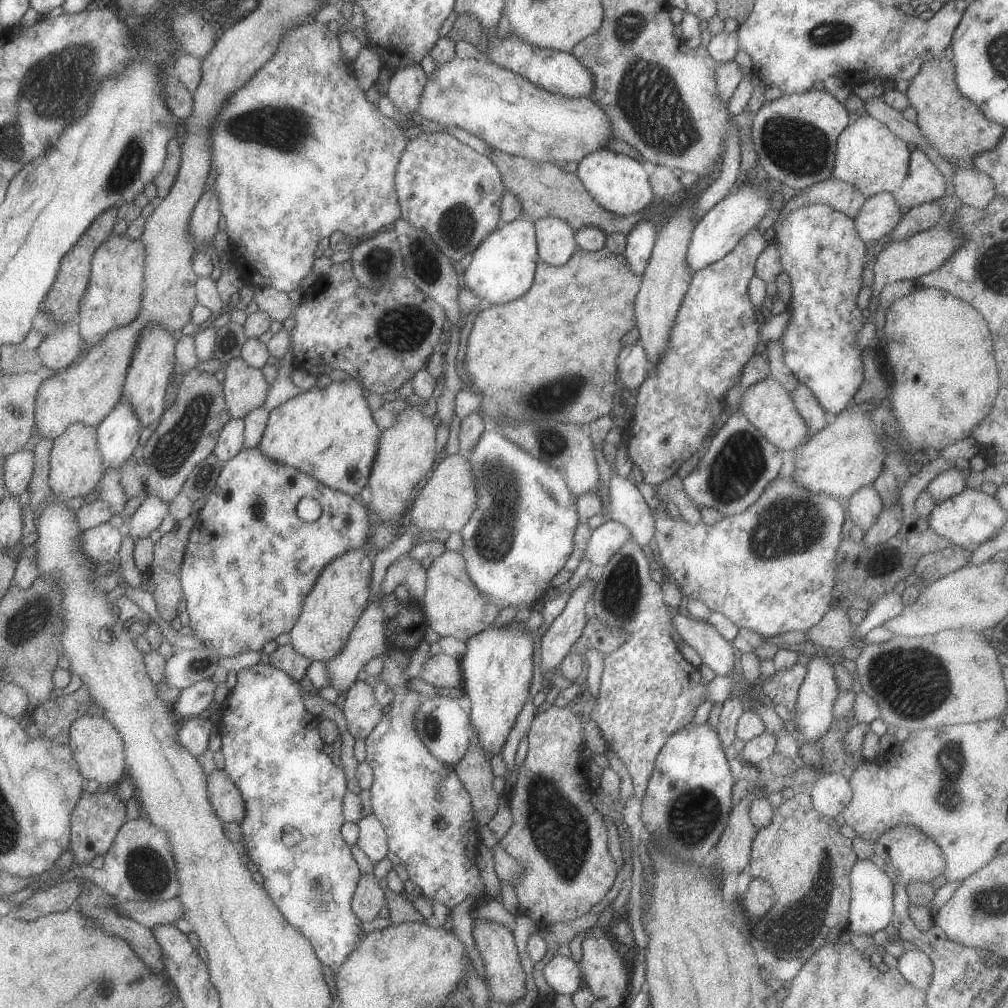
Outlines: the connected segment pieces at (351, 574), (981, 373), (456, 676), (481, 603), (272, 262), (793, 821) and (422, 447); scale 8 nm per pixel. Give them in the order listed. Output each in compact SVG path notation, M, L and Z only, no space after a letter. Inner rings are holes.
M369 549L348 550L320 572L314 588L306 596L302 614L289 632L294 650L308 660L326 662L344 650L356 621L362 616L370 596L372 564Z
M917 285L917 288L908 295L905 295L904 298L895 299L887 308L885 318L885 343L883 344L884 350L882 350L882 352L886 354L887 362L890 363L892 374L894 374L894 384L892 384L890 396L891 413L895 415L900 426L900 432L902 432L902 436L908 440L908 444L910 444L913 449L921 449L922 456L933 456L939 451L944 450L946 446L950 446L954 444L954 442L958 442L958 440L964 440L964 438L969 437L973 428L978 426L978 424L990 414L993 408L993 403L1000 390L1001 382L999 368L996 364L994 343L992 342L992 336L990 336L990 330L988 330L988 322L986 322L985 318L982 318L982 313L979 310L974 310L971 304L962 302L960 298L948 294L945 290L924 285Z
M443 650L424 662L418 677L434 688L460 688L461 663Z
M450 550L436 558L427 569L427 583L421 604L426 615L427 626L438 636L454 636L462 641L480 634L498 618L500 610L488 596L482 596L466 572L466 560L460 552Z
M326 17L300 24L292 28L278 44L276 54L242 88L238 88L222 106L220 114L212 126L212 169L216 171L214 189L218 194L220 212L226 218L226 234L232 249L231 261L243 270L245 276L252 279L252 285L263 284L278 291L289 293L300 288L300 282L310 274L314 264L314 252L322 238L328 238L334 232L348 234L355 241L374 236L379 231L392 228L401 218L400 205L396 190L396 170L404 147L409 139L404 136L405 126L394 119L386 118L374 103L366 100L366 93L358 86L358 81L350 74L349 63L344 62L338 35L330 32Z
M797 791L791 799L775 808L772 822L757 831L751 846L749 870L753 878L770 882L774 890L774 906L762 918L750 919L750 930L772 954L805 961L826 943L828 934L839 935L847 929L851 907L850 873L859 859L853 849L853 840L843 836L840 827L834 818L824 816L814 808L811 795Z
M408 406L396 415L396 424L387 429L381 429L379 452L372 466L368 484L373 496L366 502L370 514L369 518L372 522L382 521L396 524L406 514L410 498L412 498L412 492L416 490L420 480L424 480L436 465L436 428L432 417L426 416L416 406Z

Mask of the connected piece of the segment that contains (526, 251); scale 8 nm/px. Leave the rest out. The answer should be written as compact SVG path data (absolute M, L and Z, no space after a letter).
M514 220L486 236L473 252L472 262L464 272L464 286L470 288L484 305L506 304L524 296L536 276L539 254L533 221Z

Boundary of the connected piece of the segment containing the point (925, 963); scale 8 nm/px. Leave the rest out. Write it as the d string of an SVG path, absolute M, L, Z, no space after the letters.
M906 948L907 951L898 959L898 970L900 974L920 990L928 990L934 968L932 961L927 954L918 949Z

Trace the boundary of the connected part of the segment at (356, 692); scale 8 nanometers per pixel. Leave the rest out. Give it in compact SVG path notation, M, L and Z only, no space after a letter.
M363 676L347 690L346 700L342 706L347 720L349 734L358 738L366 738L380 720L383 706L374 698L374 687L365 681Z

